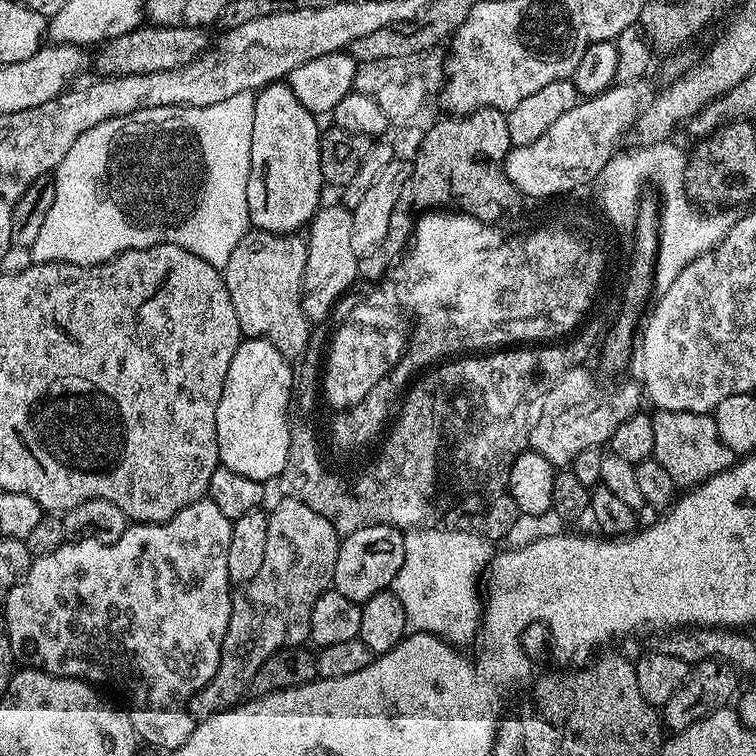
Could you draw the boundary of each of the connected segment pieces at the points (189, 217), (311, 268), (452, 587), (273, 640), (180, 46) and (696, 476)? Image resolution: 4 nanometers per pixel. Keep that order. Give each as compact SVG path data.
M250 92L234 94L234 98L226 98L226 102L214 102L214 106L198 106L197 108L183 108L183 106L158 106L150 110L138 110L125 116L115 116L90 130L86 130L66 150L66 158L57 166L54 179L54 202L50 211L46 213L46 222L42 222L42 230L38 238L32 243L32 258L35 263L49 264L55 260L62 264L77 264L83 268L89 268L92 264L105 264L107 260L113 260L121 256L123 252L149 248L155 244L177 244L190 254L198 254L210 266L221 270L230 262L230 253L234 246L242 242L242 238L250 231L248 219L248 207L246 206L246 186L250 178L250 138L254 138L254 102L255 95Z
M339 202L333 204L325 203L317 208L312 216L310 223L306 228L306 239L308 241L308 249L306 250L306 270L302 278L302 286L300 287L300 301L302 302L302 310L306 314L309 322L324 322L331 314L332 307L336 304L336 299L351 286L357 283L356 262L358 257L354 254L354 249L350 246L350 230L353 229L352 214L349 209L345 208Z
M425 526L422 528L413 528L404 532L404 545L406 554L402 558L402 570L398 570L394 591L398 602L402 602L403 608L406 609L406 622L412 632L429 632L435 636L440 636L453 646L465 646L477 639L480 625L482 623L482 577L486 572L486 565L491 561L494 555L494 548L489 541L485 540L478 532L466 532L463 530L449 530L444 526Z
M291 498L281 499L276 509L268 512L266 526L266 558L262 558L262 567L258 574L246 585L248 600L243 600L240 594L233 595L230 626L226 626L226 638L222 642L222 654L218 662L218 670L214 670L214 678L194 698L190 698L188 709L197 721L205 720L227 708L235 708L245 699L250 682L254 674L258 674L258 666L283 648L295 648L303 645L310 637L310 610L314 602L318 602L320 595L332 588L334 578L334 562L338 562L341 535L317 514L302 502Z
M151 22L135 28L130 34L118 34L118 38L105 40L95 49L94 68L101 77L133 76L158 70L174 70L194 62L210 47L209 33L194 26L158 26Z
M656 410L651 413L651 418L654 422L652 459L666 469L670 478L674 478L677 489L691 490L736 463L737 453L732 452L726 442L722 442L715 415L707 412Z

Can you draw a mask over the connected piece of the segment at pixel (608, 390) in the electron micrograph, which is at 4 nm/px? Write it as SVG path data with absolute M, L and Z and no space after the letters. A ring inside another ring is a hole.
M584 366L572 368L560 379L559 386L553 388L543 401L540 415L535 418L530 430L528 448L542 454L542 458L549 460L553 466L571 465L582 450L607 445L614 430L618 430L626 418L641 411L642 388L635 379L608 380L599 384L586 369Z

